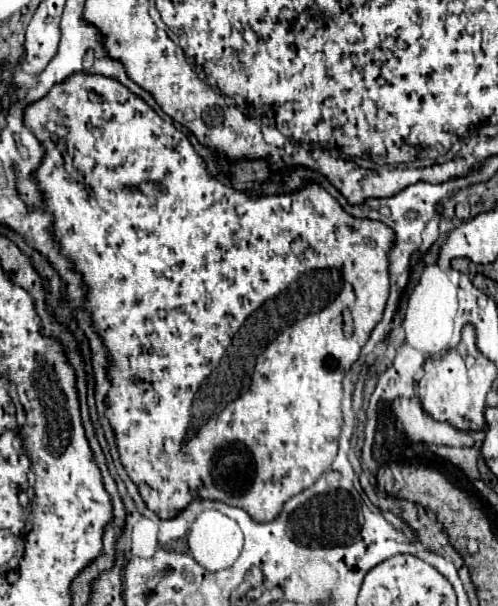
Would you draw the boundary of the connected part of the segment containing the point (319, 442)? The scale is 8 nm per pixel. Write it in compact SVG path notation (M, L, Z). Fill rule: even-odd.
M84 71L72 73L66 81L56 83L40 101L30 103L24 109L24 125L44 147L42 163L32 177L36 179L46 209L52 215L54 243L82 275L86 285L82 305L90 311L92 325L110 355L106 417L116 435L120 461L124 461L124 469L136 483L140 497L160 519L172 519L192 501L206 499L240 507L260 523L274 521L280 515L282 505L314 485L338 453L342 431L342 379L356 363L360 349L382 319L390 291L388 269L390 251L396 241L394 231L380 221L348 215L328 191L294 191L286 195L252 197L220 183L208 173L204 159L194 151L184 133L172 123L164 123L144 99L112 77L90 75ZM298 237L308 243L308 249L294 255L290 243Z

